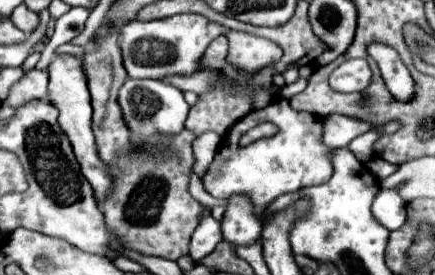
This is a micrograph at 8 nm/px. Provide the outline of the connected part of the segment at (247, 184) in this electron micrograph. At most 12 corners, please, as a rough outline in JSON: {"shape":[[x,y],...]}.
{"shape":[[279,99],[227,131],[263,121],[277,137],[223,143],[201,177],[207,193],[267,207],[331,179],[321,117]]}

